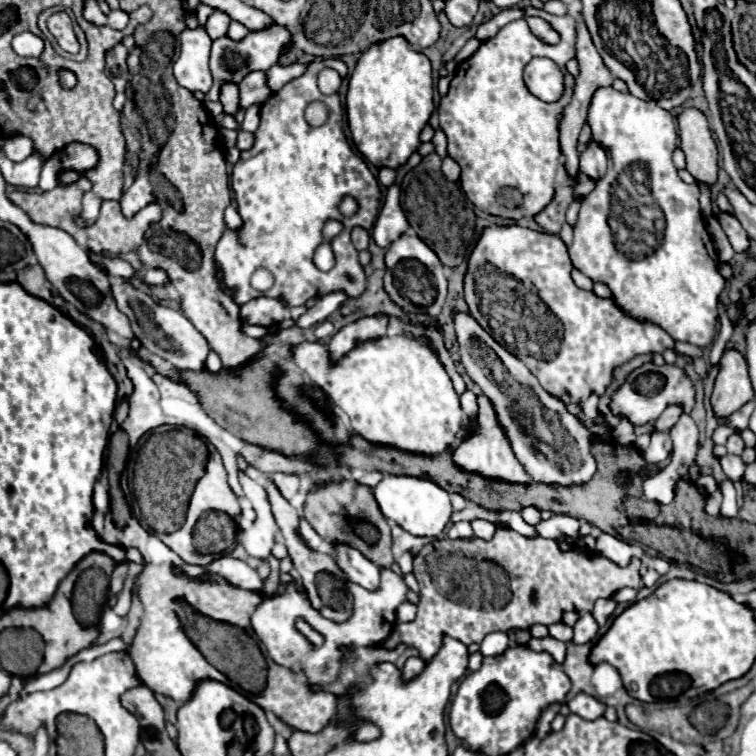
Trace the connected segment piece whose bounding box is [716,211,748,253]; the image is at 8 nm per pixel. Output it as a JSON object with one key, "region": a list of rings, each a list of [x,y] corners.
{"region":[[[720,211],[716,219],[720,221],[724,233],[728,235],[728,239],[730,239],[734,251],[736,251],[736,253],[746,251],[746,249],[748,249],[748,235],[746,235],[746,231],[742,229],[742,225],[738,223],[738,219],[736,219],[732,213],[728,213],[728,211]]]}

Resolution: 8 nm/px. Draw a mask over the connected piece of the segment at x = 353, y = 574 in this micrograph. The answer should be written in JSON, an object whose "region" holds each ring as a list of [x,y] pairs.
{"region":[[[334,543],[328,551],[336,557],[336,565],[346,573],[346,577],[366,589],[376,589],[380,583],[380,567],[366,559],[360,551],[346,543]]]}

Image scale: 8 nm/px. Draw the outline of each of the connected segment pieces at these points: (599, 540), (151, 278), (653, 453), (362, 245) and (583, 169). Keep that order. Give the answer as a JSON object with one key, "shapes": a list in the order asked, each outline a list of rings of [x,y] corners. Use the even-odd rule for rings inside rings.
{"shapes":[[[[600,531],[598,537],[596,537],[596,553],[600,553],[600,555],[608,557],[610,561],[614,561],[614,563],[618,563],[618,565],[624,567],[632,559],[634,549],[622,537],[616,537],[616,535]]],[[[148,269],[144,281],[146,281],[148,285],[164,285],[164,283],[168,283],[168,277],[166,277],[166,273],[160,271],[160,269]]],[[[654,431],[652,433],[652,439],[650,439],[650,445],[642,453],[642,457],[644,457],[644,461],[648,465],[664,463],[668,459],[670,451],[672,451],[672,439],[670,439],[670,435],[664,433],[664,431]]],[[[356,227],[352,231],[352,245],[358,249],[358,251],[364,251],[368,249],[368,243],[370,243],[370,233],[362,227]]],[[[590,141],[584,149],[584,153],[580,155],[580,173],[584,177],[592,177],[592,179],[600,179],[606,173],[606,151],[598,141]]]]}

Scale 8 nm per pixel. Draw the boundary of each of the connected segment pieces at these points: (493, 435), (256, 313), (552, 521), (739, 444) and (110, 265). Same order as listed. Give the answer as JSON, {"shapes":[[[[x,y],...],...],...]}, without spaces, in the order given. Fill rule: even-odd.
{"shapes":[[[[478,395],[478,415],[476,415],[476,427],[470,431],[470,435],[454,449],[454,461],[456,465],[464,467],[466,471],[482,473],[486,477],[510,481],[510,483],[532,483],[532,479],[526,475],[524,467],[518,463],[514,453],[510,451],[510,443],[506,443],[506,437],[502,433],[502,427],[496,421],[494,409],[490,407],[490,401],[484,395]]],[[[256,297],[240,307],[240,315],[244,323],[250,325],[272,325],[282,321],[282,311],[288,311],[280,305],[278,299]]],[[[554,515],[550,519],[542,519],[538,525],[534,525],[536,533],[548,539],[560,539],[560,537],[572,537],[578,539],[578,529],[580,529],[580,521],[570,517],[570,515]]],[[[732,433],[732,435],[728,437],[726,449],[728,449],[728,453],[734,453],[734,455],[740,455],[740,453],[744,451],[744,441],[742,441],[740,433]]],[[[90,253],[90,257],[94,259],[94,263],[98,263],[100,267],[104,267],[110,277],[124,277],[124,279],[130,279],[132,273],[134,273],[132,265],[126,263],[126,261],[122,261],[122,259],[110,259],[110,257],[98,259],[94,253]]]]}

